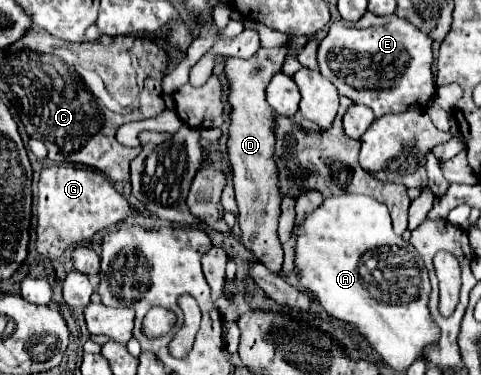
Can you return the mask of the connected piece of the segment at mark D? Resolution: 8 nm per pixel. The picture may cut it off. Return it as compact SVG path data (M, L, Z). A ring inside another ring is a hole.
M258 49L258 53L250 59L228 59L226 61L226 77L230 81L230 139L228 153L230 165L234 171L234 189L236 203L240 209L238 223L242 229L242 243L274 273L282 267L282 245L278 241L278 217L280 217L280 195L276 187L276 167L274 167L274 133L272 133L272 117L274 109L266 101L266 87L274 73L282 69L286 59L286 49Z

